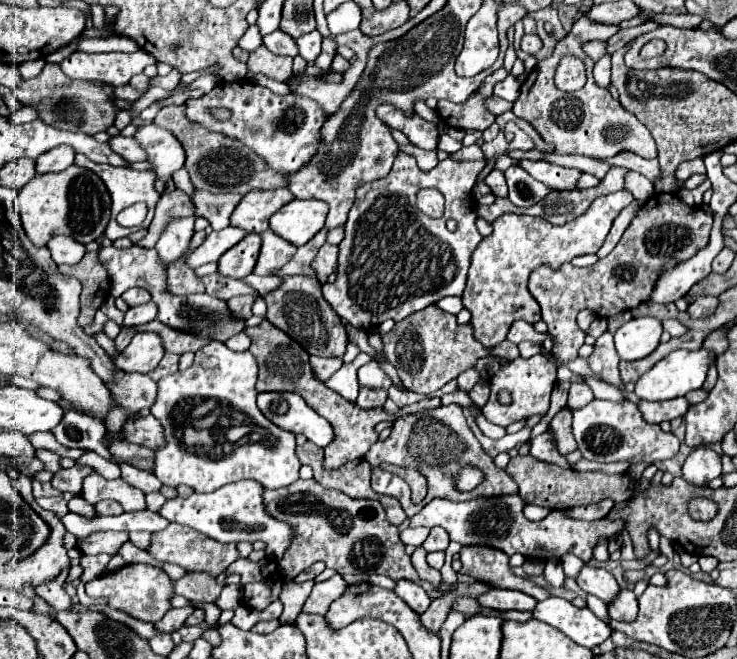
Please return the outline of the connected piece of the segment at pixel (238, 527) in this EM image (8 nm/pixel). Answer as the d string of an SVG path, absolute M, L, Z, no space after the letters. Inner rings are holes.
M237 481L213 493L193 493L187 499L181 497L167 499L167 503L159 509L159 515L163 515L167 521L193 527L199 533L217 539L221 543L239 543L239 541L255 543L257 539L261 539L267 545L267 557L279 561L293 537L293 531L283 521L277 521L265 513L261 493L263 487L257 485L255 481Z

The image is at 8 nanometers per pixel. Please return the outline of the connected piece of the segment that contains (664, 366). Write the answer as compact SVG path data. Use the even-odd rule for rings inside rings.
M705 347L697 351L687 351L687 349L671 351L667 357L663 357L647 373L639 377L639 381L635 383L635 393L639 399L647 399L647 401L667 401L667 399L683 397L689 391L695 391L705 383L705 377L707 377L707 371L713 359L715 359L715 353Z

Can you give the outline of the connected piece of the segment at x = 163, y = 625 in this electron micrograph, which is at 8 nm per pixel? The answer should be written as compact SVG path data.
M189 605L181 607L181 609L169 609L169 611L165 613L165 617L155 623L155 627L157 627L159 631L163 631L163 633L177 631L177 629L183 627L185 619L187 619L191 613L193 613L193 607L189 607Z

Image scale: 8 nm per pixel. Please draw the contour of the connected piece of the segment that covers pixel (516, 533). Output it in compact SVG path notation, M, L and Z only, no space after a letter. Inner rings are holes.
M517 493L501 497L477 497L463 503L433 499L415 517L411 517L411 527L443 527L451 541L457 541L459 545L493 547L507 553L509 557L521 553L527 559L549 559L553 555L561 557L565 553L573 553L585 563L593 557L593 547L601 537L609 539L609 535L613 537L623 529L621 521L579 521L571 519L565 511L551 511L543 521L533 523L525 519L523 507L525 501Z

